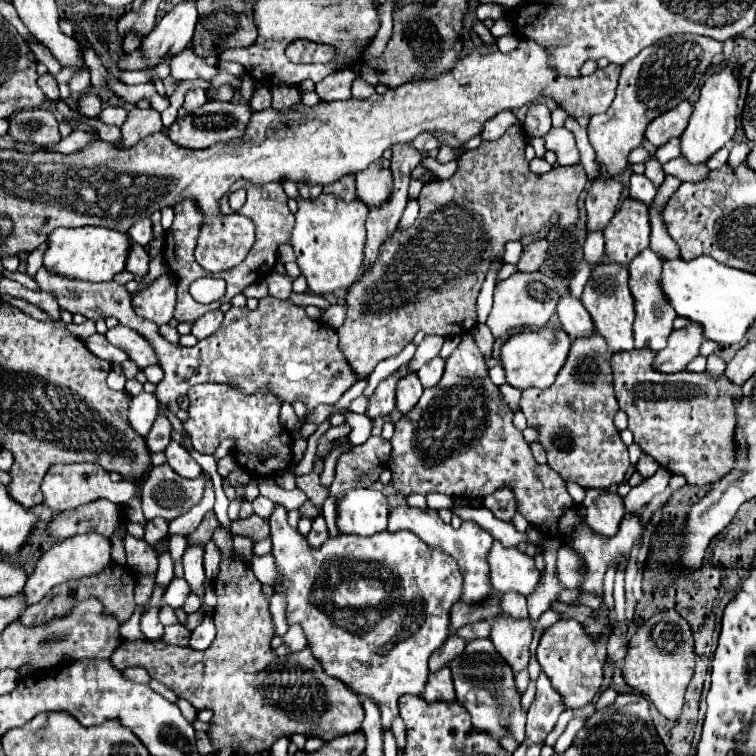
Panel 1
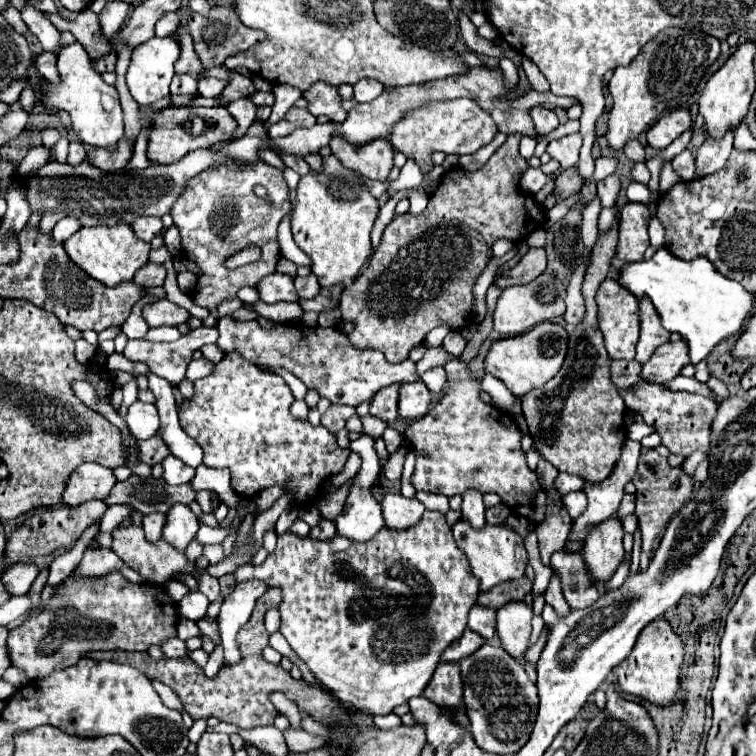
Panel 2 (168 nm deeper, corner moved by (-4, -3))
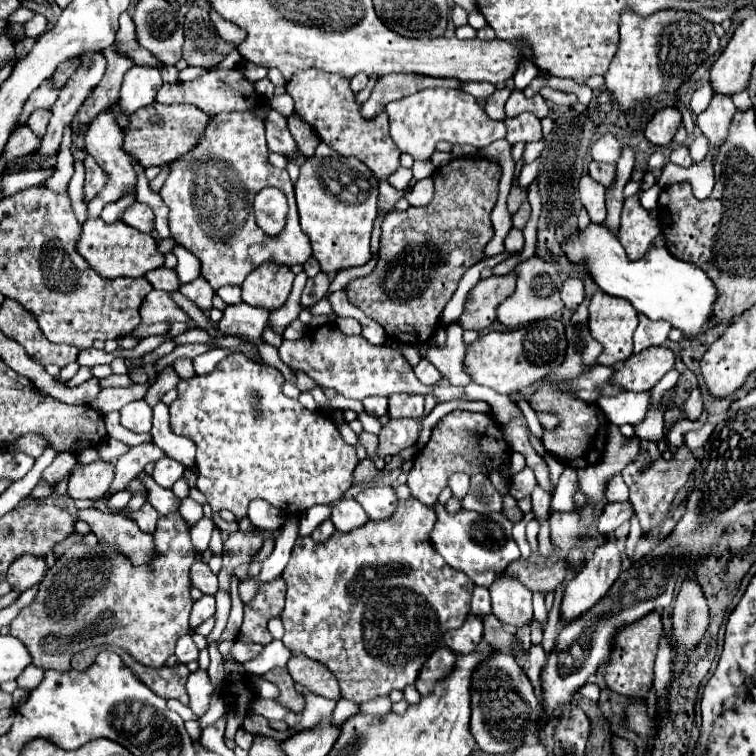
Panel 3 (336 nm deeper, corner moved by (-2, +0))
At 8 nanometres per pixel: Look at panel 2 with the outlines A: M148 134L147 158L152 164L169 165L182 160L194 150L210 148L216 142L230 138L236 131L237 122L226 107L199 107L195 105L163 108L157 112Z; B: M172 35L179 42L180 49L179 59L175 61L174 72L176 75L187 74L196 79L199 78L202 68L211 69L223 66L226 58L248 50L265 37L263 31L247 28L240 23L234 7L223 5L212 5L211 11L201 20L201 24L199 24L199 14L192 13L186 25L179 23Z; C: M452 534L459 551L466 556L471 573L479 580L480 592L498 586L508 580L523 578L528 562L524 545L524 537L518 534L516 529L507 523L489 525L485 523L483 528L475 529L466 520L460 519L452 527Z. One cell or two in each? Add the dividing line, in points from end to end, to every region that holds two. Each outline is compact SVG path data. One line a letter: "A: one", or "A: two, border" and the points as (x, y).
A: one
B: two, border (186, 25), (187, 31), (191, 36), (194, 52), (202, 67)
C: one

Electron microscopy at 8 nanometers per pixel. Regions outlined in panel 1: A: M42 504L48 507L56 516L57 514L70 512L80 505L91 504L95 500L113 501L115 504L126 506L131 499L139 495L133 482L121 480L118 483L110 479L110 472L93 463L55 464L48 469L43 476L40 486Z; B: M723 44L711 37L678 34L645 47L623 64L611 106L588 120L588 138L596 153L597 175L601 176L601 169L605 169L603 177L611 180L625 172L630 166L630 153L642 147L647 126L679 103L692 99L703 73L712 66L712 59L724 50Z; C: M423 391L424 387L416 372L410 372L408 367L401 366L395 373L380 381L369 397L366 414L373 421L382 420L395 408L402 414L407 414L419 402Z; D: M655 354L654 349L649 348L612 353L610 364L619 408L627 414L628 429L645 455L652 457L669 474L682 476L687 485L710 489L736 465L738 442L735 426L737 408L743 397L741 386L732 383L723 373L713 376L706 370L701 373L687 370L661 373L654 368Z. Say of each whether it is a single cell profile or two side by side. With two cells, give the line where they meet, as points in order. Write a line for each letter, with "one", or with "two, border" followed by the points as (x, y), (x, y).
A: one
B: one
C: two, border (410, 372), (404, 373), (396, 382), (396, 407)
D: one

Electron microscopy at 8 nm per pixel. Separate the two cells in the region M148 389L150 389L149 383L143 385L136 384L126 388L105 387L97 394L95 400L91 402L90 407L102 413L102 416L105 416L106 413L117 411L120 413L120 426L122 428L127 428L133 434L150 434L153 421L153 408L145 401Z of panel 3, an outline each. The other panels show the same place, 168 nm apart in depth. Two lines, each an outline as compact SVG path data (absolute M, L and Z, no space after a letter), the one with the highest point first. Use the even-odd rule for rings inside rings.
M149 383L136 384L126 388L105 387L97 394L90 407L102 413L102 416L112 411L119 412L127 403L145 398L148 389L150 389Z
M145 398L131 401L119 410L120 426L133 434L150 434L153 421L153 408Z

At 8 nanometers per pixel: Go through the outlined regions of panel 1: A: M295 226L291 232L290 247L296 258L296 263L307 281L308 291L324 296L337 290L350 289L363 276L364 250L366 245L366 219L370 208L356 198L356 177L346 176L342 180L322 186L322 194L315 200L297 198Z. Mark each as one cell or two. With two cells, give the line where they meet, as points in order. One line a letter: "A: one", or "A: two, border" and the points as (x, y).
A: two, border (322, 194), (331, 194), (345, 201), (353, 200), (355, 197)

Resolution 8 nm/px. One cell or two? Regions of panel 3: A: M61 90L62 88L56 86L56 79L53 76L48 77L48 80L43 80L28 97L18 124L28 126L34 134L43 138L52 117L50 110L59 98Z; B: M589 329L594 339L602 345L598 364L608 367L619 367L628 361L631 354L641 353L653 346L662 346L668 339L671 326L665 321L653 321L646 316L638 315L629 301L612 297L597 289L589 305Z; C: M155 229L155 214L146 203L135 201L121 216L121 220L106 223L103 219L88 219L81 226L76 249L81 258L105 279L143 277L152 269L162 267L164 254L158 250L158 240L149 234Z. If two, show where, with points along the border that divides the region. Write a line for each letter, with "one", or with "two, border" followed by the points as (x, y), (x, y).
A: two, border (49, 110), (36, 108), (27, 117), (24, 122), (25, 124)
B: two, border (639, 315), (632, 337), (634, 353)
C: two, border (121, 220), (142, 232), (148, 233)

